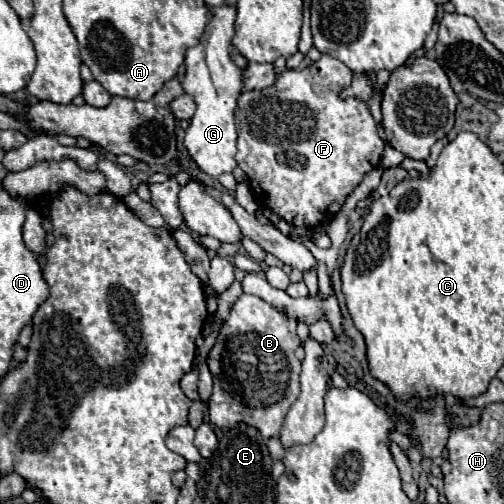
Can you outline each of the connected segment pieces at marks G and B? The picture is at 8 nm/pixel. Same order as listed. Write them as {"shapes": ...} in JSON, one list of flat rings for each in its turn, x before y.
{"shapes":[[[222,6,222,8,212,8,212,18,200,38,200,42,190,48,186,52,186,74,182,78,182,88,186,90,186,94,190,94,196,100,196,114,190,120,190,128,186,130,184,136,184,146,188,148,190,156,194,158,194,162,198,164,198,168,214,178,218,178,220,174,232,172,238,164,234,160,236,156,236,126,234,126,234,110,236,110,236,100,242,92,242,70,232,62,230,58,230,42,234,36,234,18,236,18,236,8,232,6]],[[242,294,232,310,228,320,222,324,220,334,216,338,214,348,208,354,208,368,214,376,214,392,208,402,210,410,210,424,220,428,222,432,236,428,240,422,256,428,264,440,268,438,280,438,280,430,284,426,288,408,296,402,300,394,300,360,294,356,294,350,300,346,300,338,296,334,296,320,288,318,282,310,276,306,250,296]]]}

